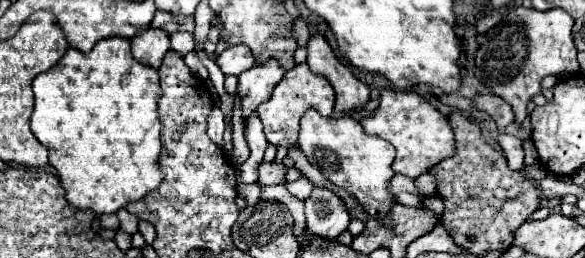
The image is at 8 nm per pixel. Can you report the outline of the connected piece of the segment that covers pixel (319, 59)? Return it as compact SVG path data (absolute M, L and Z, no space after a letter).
M319 33L311 35L307 43L307 65L315 75L323 75L333 85L337 111L351 111L367 103L369 87L337 59L329 41Z

